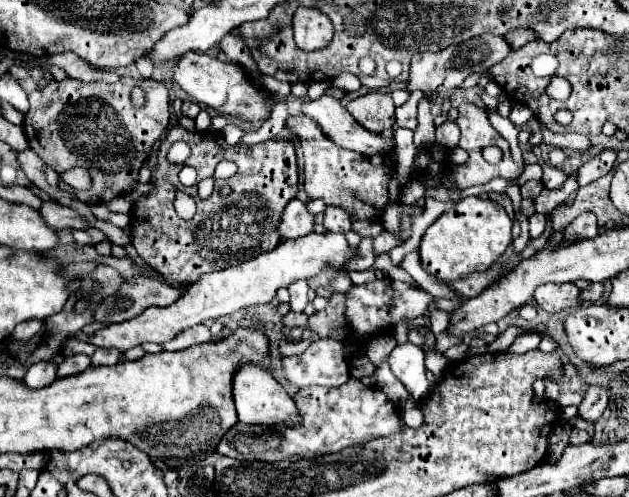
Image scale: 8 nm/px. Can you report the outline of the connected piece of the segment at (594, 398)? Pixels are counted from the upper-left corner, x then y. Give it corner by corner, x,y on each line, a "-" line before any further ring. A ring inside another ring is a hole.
589,387
587,393
585,393
585,397
583,397
583,401
577,407
581,419
585,419
587,423
595,423
601,417
603,409
607,407
607,401
609,401
609,397
607,397
605,389
601,389
601,387

